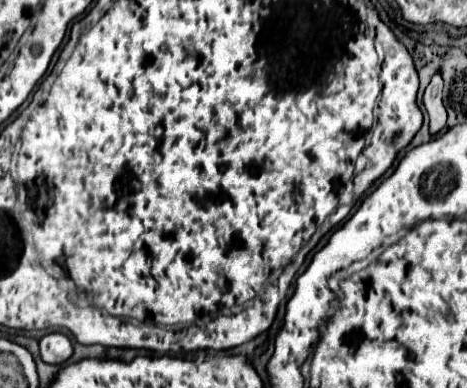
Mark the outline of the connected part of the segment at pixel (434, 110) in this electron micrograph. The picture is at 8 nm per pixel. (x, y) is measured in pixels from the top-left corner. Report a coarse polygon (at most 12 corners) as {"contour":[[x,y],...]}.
{"contour":[[433,75],[423,105],[431,117],[431,133],[445,127],[443,79]]}

